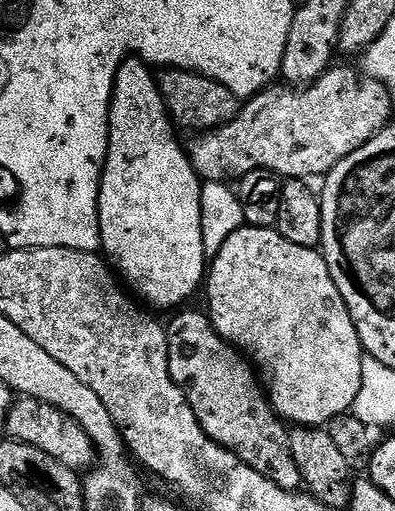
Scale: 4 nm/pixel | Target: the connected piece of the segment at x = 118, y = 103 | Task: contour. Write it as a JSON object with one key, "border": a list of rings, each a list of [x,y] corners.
{"border":[[[139,56],[124,58],[117,68],[115,90],[111,94],[109,148],[103,172],[99,175],[99,237],[102,253],[118,267],[121,274],[123,269],[122,277],[127,277],[135,285],[134,293],[140,299],[148,298],[152,307],[178,307],[183,304],[178,302],[185,301],[198,286],[200,289],[204,285],[209,269],[209,255],[201,236],[203,188],[199,173],[191,163],[190,153],[175,135],[177,126],[159,88],[156,71],[150,68]]]}

